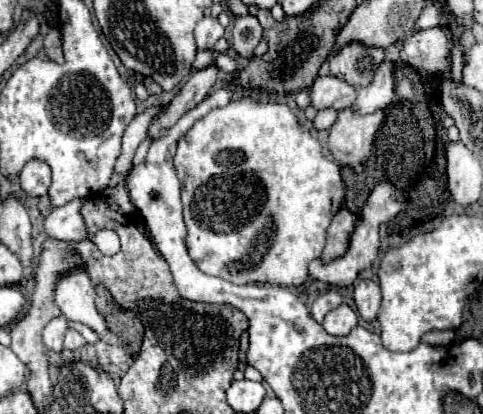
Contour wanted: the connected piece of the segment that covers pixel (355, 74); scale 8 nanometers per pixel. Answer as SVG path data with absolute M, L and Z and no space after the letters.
M351 43L329 57L331 75L347 81L353 87L365 87L373 81L373 75L383 59L381 49Z

